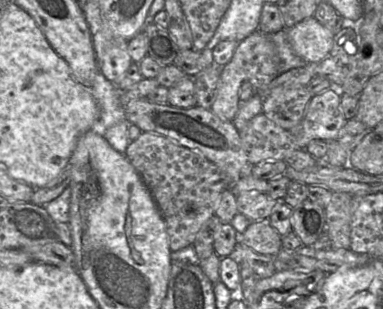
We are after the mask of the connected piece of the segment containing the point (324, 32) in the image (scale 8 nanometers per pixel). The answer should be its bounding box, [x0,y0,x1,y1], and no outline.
[286,16,335,63]

